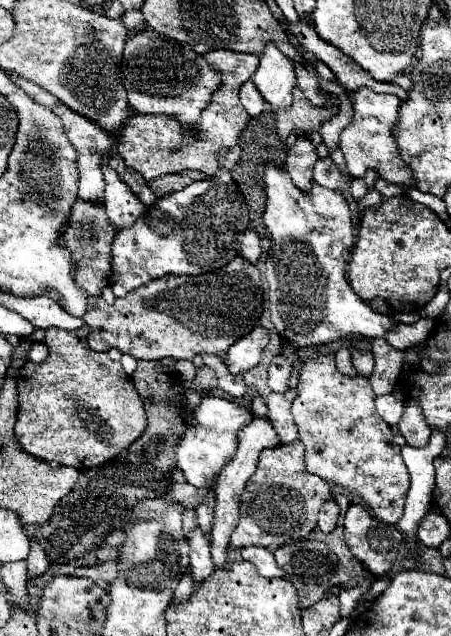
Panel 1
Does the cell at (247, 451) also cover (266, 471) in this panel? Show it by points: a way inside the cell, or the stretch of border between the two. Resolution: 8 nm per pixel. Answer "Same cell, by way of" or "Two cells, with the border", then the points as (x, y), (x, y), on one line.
Two cells, with the border (231, 543), (232, 533), (240, 520), (239, 500), (246, 488), (248, 479), (256, 472), (260, 453), (264, 449), (273, 449), (281, 444)

